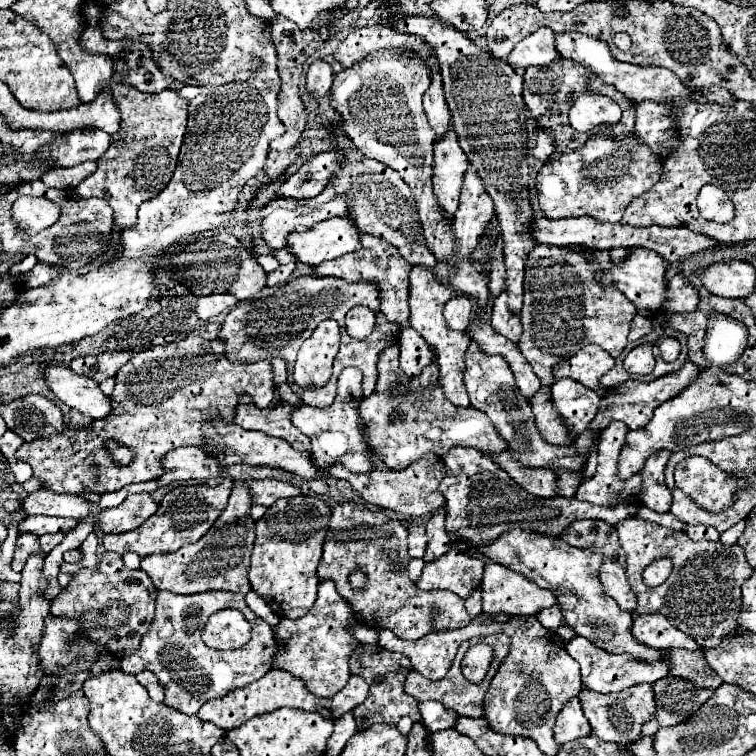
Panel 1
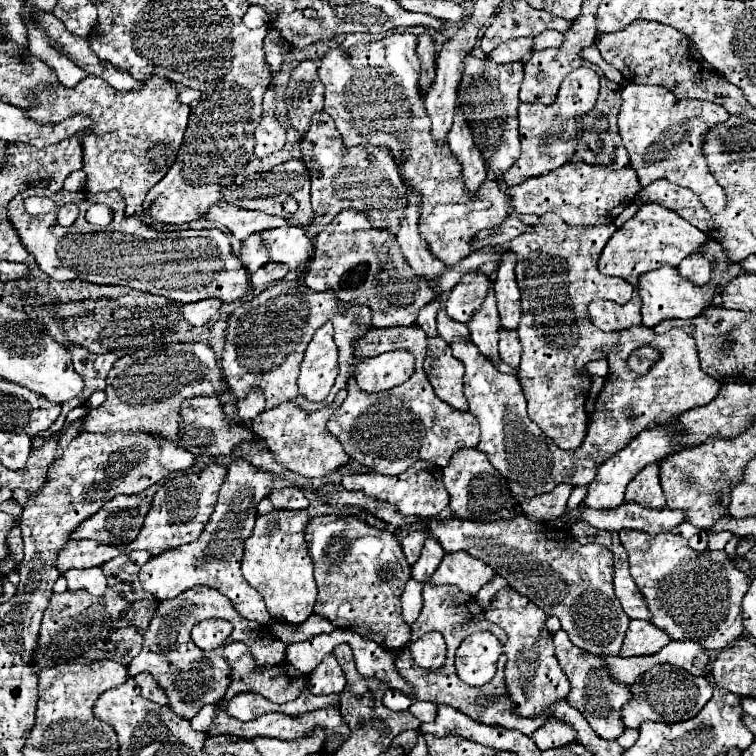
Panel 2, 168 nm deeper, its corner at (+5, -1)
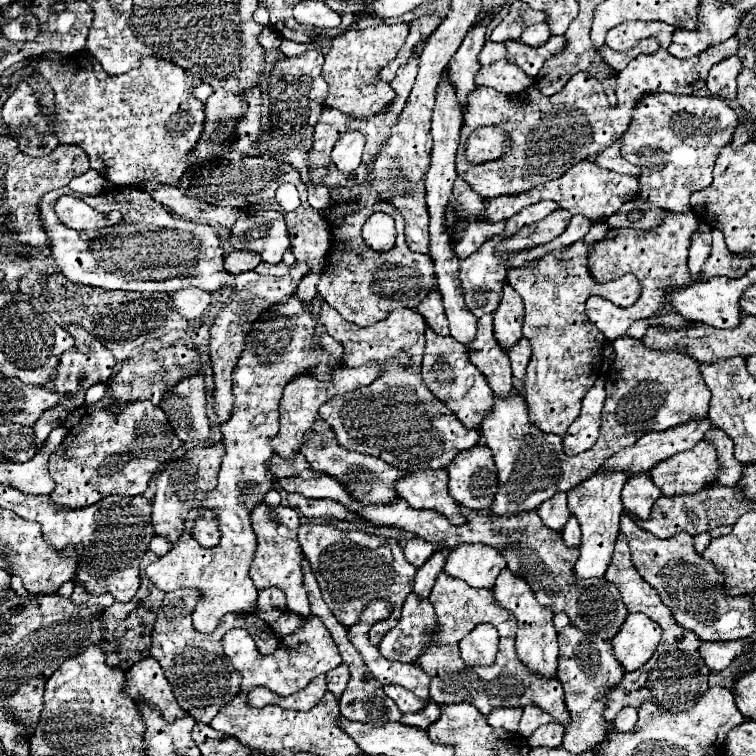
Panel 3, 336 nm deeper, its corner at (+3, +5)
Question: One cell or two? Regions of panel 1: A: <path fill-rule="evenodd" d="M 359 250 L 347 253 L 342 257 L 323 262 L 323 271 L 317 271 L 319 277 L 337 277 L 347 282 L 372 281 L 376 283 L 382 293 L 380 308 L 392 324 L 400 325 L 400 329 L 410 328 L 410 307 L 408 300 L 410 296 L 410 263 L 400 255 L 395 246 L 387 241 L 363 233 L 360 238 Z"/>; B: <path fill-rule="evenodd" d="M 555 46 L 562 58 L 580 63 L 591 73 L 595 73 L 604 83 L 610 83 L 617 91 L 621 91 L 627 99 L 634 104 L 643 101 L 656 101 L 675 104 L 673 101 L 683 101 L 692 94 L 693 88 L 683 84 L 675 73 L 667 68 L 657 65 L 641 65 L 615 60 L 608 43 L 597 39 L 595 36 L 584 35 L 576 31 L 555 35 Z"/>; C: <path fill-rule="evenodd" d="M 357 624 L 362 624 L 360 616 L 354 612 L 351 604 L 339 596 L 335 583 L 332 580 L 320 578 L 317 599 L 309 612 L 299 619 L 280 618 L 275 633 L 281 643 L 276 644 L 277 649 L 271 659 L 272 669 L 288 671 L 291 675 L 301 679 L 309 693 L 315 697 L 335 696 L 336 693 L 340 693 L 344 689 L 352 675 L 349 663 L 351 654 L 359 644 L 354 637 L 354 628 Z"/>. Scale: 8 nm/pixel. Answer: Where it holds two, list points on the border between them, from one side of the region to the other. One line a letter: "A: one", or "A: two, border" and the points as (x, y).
A: one
B: one
C: one

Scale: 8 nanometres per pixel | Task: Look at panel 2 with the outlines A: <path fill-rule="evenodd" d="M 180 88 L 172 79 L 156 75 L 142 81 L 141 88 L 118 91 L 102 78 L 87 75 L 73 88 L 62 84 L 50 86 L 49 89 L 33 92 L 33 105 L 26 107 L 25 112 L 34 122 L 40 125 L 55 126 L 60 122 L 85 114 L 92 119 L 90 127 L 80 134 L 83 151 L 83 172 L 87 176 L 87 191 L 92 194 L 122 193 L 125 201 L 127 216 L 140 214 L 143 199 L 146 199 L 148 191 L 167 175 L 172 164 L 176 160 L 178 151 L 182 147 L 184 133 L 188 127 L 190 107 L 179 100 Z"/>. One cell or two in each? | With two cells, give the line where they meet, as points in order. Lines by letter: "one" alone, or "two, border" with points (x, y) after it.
A: one

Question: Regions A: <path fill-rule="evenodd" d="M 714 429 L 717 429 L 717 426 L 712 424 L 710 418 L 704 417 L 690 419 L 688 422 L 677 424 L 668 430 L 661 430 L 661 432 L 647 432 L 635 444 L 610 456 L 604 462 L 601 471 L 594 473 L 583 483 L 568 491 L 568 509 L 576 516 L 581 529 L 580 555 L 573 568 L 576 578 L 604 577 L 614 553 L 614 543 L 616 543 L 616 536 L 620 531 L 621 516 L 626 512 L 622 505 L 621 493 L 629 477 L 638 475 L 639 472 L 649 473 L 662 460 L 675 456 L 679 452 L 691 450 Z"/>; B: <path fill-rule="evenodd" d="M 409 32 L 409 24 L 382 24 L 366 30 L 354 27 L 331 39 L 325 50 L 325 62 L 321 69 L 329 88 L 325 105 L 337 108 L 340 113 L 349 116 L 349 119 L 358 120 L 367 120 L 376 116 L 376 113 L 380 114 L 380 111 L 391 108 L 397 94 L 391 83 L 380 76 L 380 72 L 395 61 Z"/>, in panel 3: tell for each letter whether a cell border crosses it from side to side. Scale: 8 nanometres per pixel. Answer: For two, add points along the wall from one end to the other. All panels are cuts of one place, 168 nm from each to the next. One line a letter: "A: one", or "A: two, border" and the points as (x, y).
A: two, border (601, 471), (604, 469), (620, 469), (625, 470), (630, 475)
B: one

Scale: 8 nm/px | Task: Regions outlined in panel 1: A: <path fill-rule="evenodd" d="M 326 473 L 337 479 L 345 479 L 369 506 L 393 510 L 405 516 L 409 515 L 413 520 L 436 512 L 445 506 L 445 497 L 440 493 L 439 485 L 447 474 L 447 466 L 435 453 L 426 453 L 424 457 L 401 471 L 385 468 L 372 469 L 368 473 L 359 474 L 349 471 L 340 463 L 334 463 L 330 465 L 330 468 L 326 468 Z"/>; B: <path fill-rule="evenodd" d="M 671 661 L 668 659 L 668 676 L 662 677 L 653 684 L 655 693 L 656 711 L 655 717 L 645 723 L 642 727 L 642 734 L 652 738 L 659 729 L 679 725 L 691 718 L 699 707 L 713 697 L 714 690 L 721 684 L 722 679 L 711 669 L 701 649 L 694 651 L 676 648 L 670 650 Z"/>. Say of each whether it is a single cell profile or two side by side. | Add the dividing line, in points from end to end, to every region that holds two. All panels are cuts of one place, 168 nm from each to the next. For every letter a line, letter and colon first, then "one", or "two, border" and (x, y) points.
A: one
B: two, border (668, 676), (684, 678), (694, 685), (713, 690)

